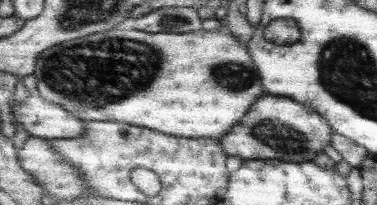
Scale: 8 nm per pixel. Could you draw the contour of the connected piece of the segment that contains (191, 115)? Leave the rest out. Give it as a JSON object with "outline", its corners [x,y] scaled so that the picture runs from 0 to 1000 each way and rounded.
{"outline":[[[597,132],[581,151],[523,161],[294,141],[231,180],[231,200],[199,190],[125,239],[98,288],[93,385],[109,473],[172,522],[199,561],[215,561],[215,580],[231,600],[284,600],[300,580],[310,600],[353,600],[363,620],[395,620],[485,678],[586,678],[592,659],[607,659],[607,629],[623,620],[666,512],[703,454],[703,415],[692,395],[692,356],[682,356],[682,327],[671,317],[660,220],[634,210]]]}

